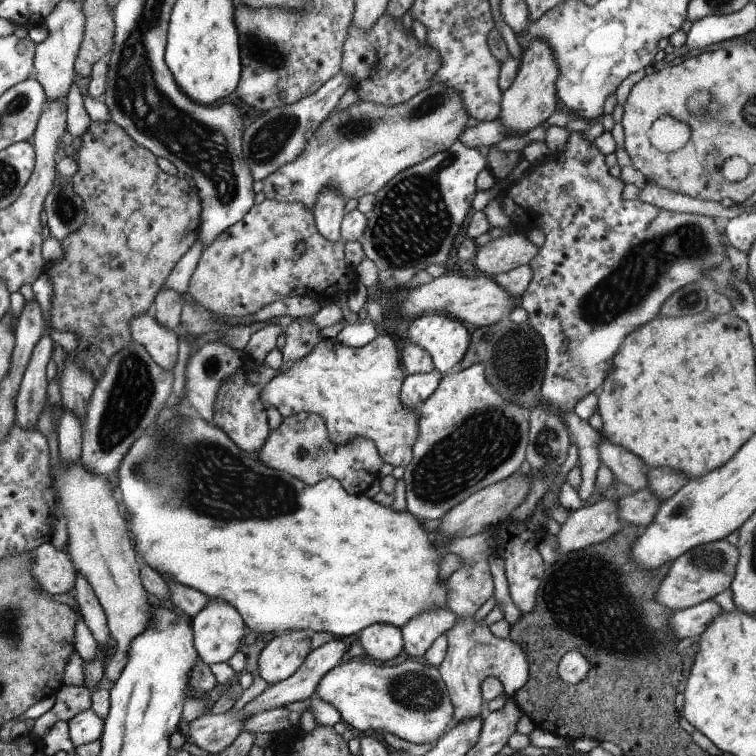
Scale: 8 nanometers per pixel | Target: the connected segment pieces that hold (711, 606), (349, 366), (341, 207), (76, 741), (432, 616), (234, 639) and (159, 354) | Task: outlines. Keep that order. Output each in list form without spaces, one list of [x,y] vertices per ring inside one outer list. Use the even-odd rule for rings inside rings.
[[[714,599],[678,610],[670,618],[670,626],[676,630],[678,638],[698,636],[723,612],[722,606]]]
[[[378,335],[362,348],[352,348],[338,340],[322,339],[316,348],[302,360],[286,363],[261,391],[261,399],[266,407],[272,405],[280,410],[282,417],[294,413],[318,413],[326,421],[329,439],[337,445],[345,445],[356,437],[368,437],[375,442],[379,457],[387,469],[396,466],[408,466],[413,459],[413,446],[419,437],[420,415],[416,409],[407,409],[401,399],[401,386],[404,382],[404,370],[400,366],[398,348],[390,335]]]
[[[330,189],[318,195],[313,213],[318,232],[329,241],[336,242],[341,238],[341,224],[347,213],[347,201],[344,195]]]
[[[86,709],[69,721],[69,736],[74,748],[94,741],[99,741],[105,732],[105,719],[97,711]]]
[[[434,609],[434,612],[417,616],[401,628],[404,652],[414,658],[425,656],[434,640],[461,621],[460,616],[446,609]]]
[[[210,598],[192,624],[200,660],[208,666],[226,663],[239,650],[242,638],[246,638],[238,610],[220,598]]]
[[[146,314],[131,321],[131,334],[156,364],[165,371],[172,370],[178,360],[178,331],[162,326],[153,314]]]

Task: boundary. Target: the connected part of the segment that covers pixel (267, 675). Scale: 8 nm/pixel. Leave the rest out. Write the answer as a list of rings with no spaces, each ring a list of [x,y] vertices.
[[[292,630],[292,632],[280,634],[280,636],[274,634],[272,638],[268,638],[267,645],[260,653],[256,672],[259,672],[269,685],[290,678],[299,669],[303,660],[312,652],[310,640],[312,638],[308,636],[306,630]]]

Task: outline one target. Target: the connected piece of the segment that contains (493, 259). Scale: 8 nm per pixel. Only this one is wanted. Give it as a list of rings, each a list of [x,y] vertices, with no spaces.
[[[521,233],[504,235],[479,247],[476,259],[476,270],[480,274],[495,277],[529,262],[538,256],[540,247],[529,241]]]

